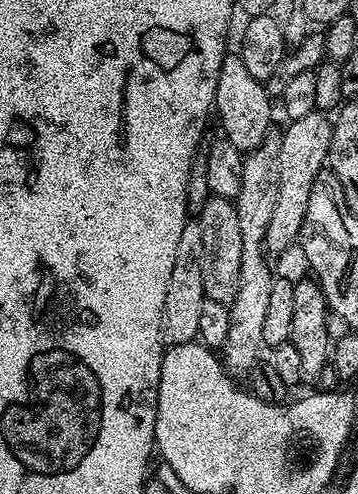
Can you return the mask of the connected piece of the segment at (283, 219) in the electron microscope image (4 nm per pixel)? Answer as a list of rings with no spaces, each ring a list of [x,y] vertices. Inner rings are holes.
[[[317,108],[308,112],[308,116],[293,119],[289,125],[278,141],[278,195],[276,205],[272,208],[272,220],[268,220],[265,245],[271,255],[282,254],[290,245],[298,242],[298,233],[304,224],[304,212],[308,212],[312,180],[316,180],[318,173],[327,165],[332,144],[334,123]]]

